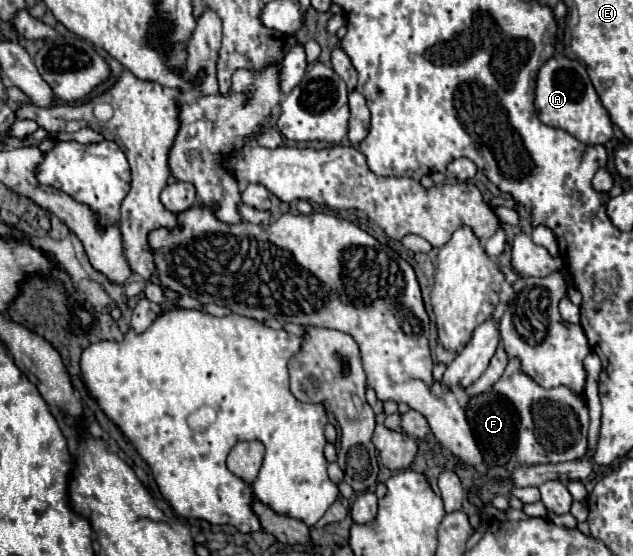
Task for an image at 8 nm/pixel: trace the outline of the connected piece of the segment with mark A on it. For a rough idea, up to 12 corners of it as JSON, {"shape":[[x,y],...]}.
{"shape":[[577,60],[537,74],[535,110],[587,146],[613,124]]}

